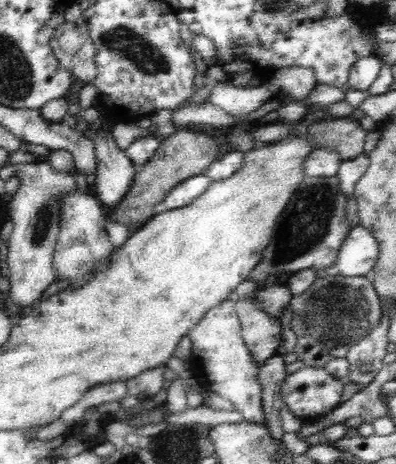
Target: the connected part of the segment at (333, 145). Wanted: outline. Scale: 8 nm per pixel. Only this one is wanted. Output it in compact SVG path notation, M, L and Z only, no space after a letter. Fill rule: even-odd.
M350 116L334 118L328 122L310 121L307 130L315 137L319 148L336 152L342 161L351 160L364 153L368 133Z

